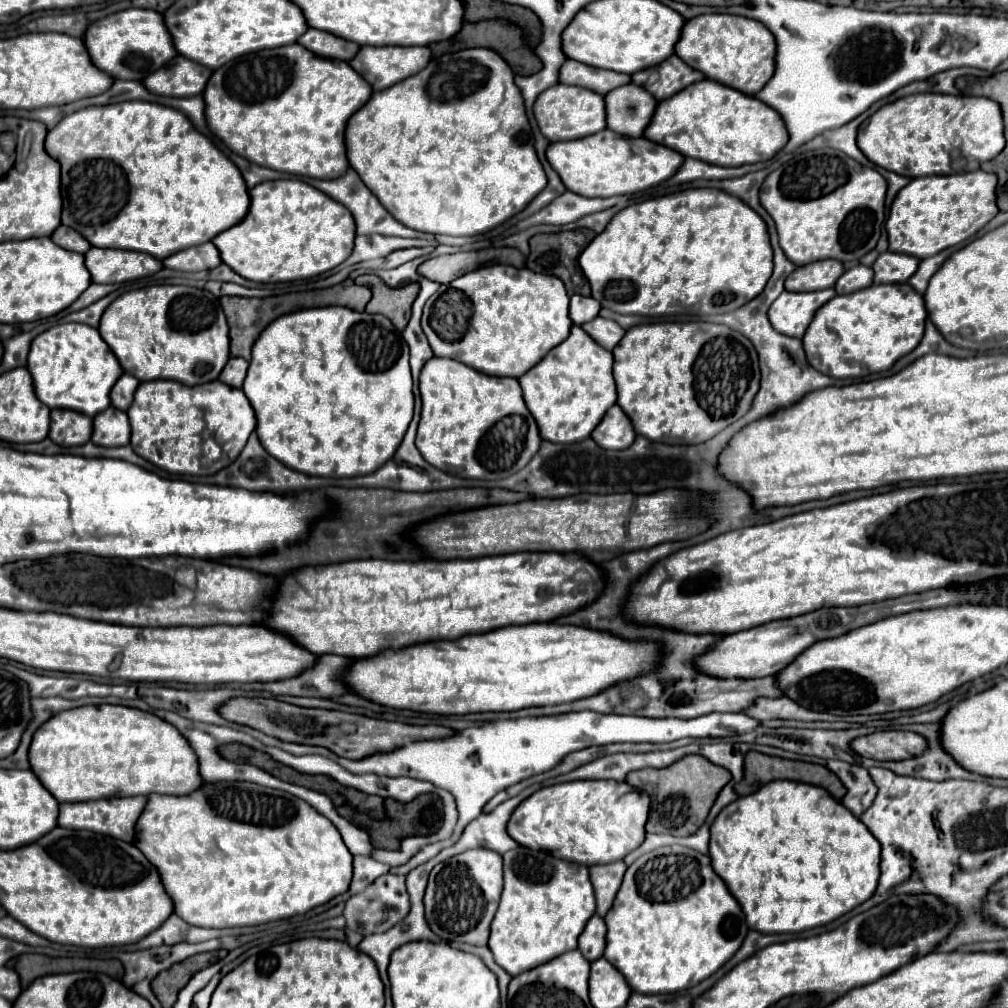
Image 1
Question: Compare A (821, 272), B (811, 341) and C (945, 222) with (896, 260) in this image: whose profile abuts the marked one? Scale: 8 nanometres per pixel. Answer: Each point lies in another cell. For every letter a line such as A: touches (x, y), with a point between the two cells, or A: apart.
A: apart
B: touches (890, 283)
C: touches (905, 253)

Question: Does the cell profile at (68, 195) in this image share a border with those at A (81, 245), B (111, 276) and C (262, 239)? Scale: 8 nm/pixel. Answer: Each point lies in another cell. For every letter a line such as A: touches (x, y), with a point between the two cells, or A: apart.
A: touches (79, 232)
B: touches (129, 249)
C: touches (240, 220)

